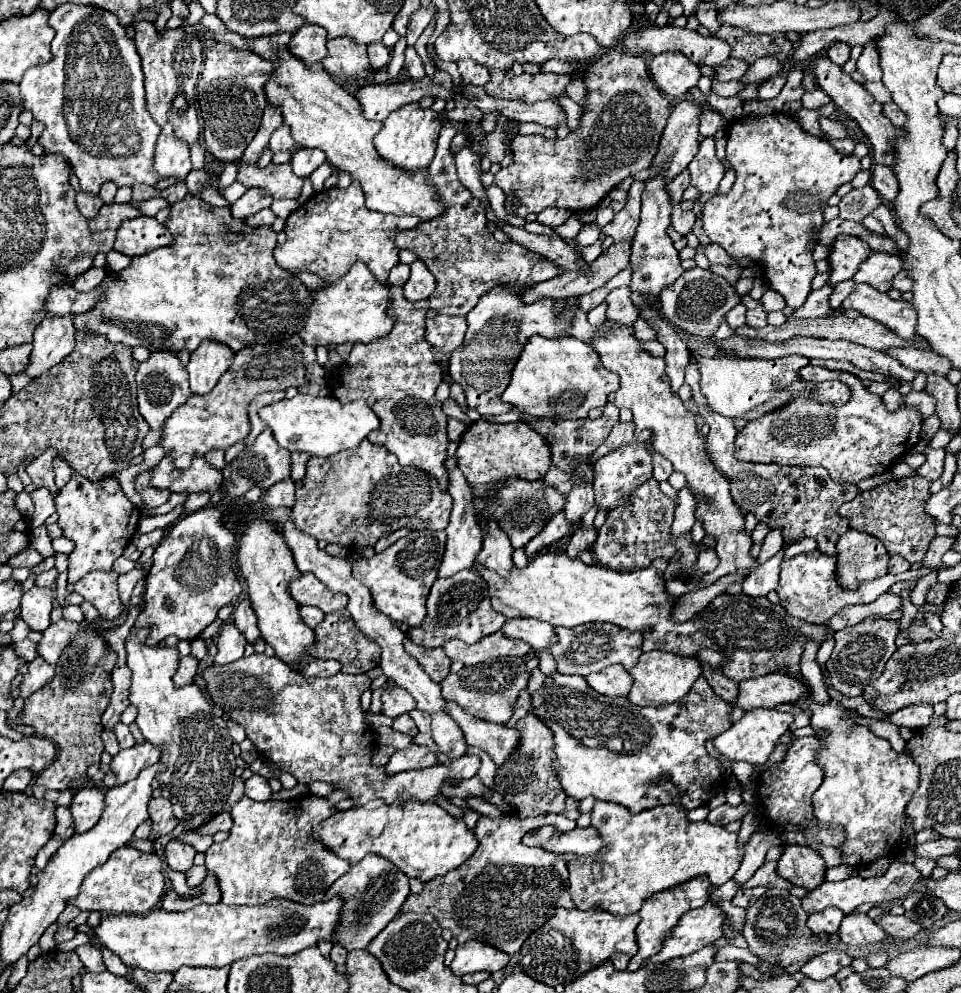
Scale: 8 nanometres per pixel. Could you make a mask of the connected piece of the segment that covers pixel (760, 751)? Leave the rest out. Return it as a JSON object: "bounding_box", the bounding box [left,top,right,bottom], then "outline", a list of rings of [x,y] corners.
{"bounding_box":[714,709,794,765],"outline":[[[752,709],[752,711],[746,711],[742,719],[736,721],[728,731],[718,735],[714,739],[714,747],[732,761],[746,761],[752,765],[762,765],[768,761],[778,739],[790,729],[792,721],[794,717],[790,713],[780,713],[776,709]]]}

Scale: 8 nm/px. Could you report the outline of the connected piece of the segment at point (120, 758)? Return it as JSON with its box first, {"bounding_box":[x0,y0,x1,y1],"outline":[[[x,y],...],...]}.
{"bounding_box":[112,741,162,783],"outline":[[[150,741],[136,743],[130,749],[120,751],[112,759],[112,771],[118,775],[118,783],[128,783],[138,777],[138,773],[154,763],[158,763],[162,757],[162,749],[154,747]]]}

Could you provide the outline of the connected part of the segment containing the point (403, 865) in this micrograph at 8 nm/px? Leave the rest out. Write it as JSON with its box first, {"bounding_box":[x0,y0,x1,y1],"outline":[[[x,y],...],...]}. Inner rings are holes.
{"bounding_box":[310,801,478,883],"outline":[[[370,801],[362,807],[352,807],[316,825],[310,837],[334,851],[340,859],[348,859],[350,865],[356,865],[368,853],[376,853],[394,863],[404,875],[418,877],[422,883],[460,867],[478,847],[474,831],[468,831],[464,821],[454,819],[436,803],[414,801],[392,805]]]}

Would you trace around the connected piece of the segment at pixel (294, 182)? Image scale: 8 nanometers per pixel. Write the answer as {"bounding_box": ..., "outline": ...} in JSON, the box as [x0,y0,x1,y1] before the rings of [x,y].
{"bounding_box":[236,161,304,199],"outline":[[[236,161],[238,175],[236,181],[240,181],[246,187],[260,187],[268,191],[274,199],[298,199],[302,193],[304,179],[296,177],[292,173],[290,165],[274,165],[260,169],[258,165],[246,165],[242,161]]]}

